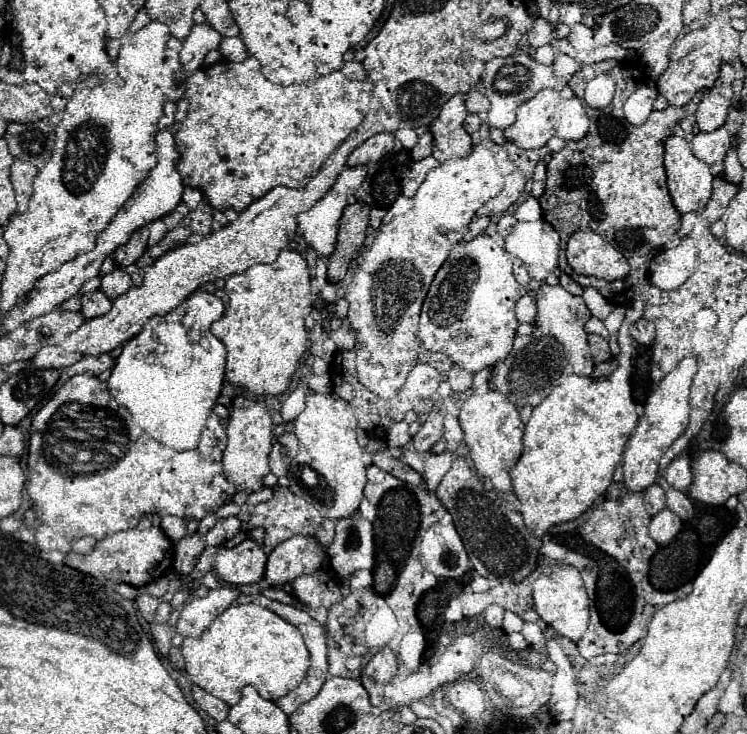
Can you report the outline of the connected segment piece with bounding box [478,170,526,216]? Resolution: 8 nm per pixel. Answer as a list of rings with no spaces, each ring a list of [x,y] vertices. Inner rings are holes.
[[[514,170],[514,172],[508,174],[504,180],[506,180],[506,182],[504,182],[502,192],[500,192],[496,198],[492,198],[488,204],[484,204],[484,206],[478,210],[478,216],[494,216],[494,214],[500,214],[500,212],[508,210],[510,206],[514,206],[514,204],[518,202],[518,198],[522,196],[522,190],[524,190],[524,182],[526,182],[524,174],[518,172],[518,170]]]

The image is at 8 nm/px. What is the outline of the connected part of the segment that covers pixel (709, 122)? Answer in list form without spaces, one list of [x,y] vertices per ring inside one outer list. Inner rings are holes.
[[[712,88],[704,94],[696,108],[696,122],[702,132],[714,132],[720,126],[724,126],[726,116],[728,116],[730,100],[720,94],[720,90]]]

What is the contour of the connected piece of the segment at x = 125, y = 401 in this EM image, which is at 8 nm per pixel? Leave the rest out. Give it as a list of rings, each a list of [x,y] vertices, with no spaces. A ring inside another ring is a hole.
[[[194,292],[166,316],[152,318],[144,326],[144,330],[122,348],[116,360],[114,372],[108,380],[110,394],[118,404],[128,408],[136,424],[140,424],[154,440],[158,440],[166,448],[174,448],[180,452],[196,448],[206,418],[216,404],[216,396],[220,394],[224,382],[226,346],[210,332],[210,324],[218,320],[224,310],[226,304],[218,296],[212,296],[208,292]]]

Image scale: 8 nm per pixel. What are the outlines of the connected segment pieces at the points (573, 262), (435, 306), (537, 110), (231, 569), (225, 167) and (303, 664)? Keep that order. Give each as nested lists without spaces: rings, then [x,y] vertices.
[[[574,232],[568,240],[566,260],[574,272],[604,278],[608,282],[623,280],[629,275],[630,265],[627,258],[612,244],[598,240],[594,232]]]
[[[480,234],[466,244],[458,242],[424,300],[418,336],[426,350],[444,352],[454,364],[474,374],[508,356],[518,322],[534,322],[536,302],[524,294],[526,290],[514,280],[510,254],[488,234]]]
[[[540,90],[534,98],[520,104],[516,110],[516,122],[508,126],[506,136],[520,148],[542,148],[554,136],[554,108],[560,102],[558,90]]]
[[[246,538],[234,548],[222,548],[216,554],[214,568],[218,576],[230,584],[254,584],[264,578],[266,552],[252,538]]]
[[[248,56],[246,60],[242,62],[230,62],[226,58],[220,58],[218,62],[214,64],[204,64],[200,66],[184,84],[186,88],[186,96],[188,96],[188,102],[190,102],[190,108],[188,108],[188,116],[180,122],[178,130],[176,130],[176,144],[178,144],[178,172],[182,176],[182,182],[184,186],[192,186],[192,188],[198,188],[204,198],[210,202],[210,206],[214,210],[220,210],[220,212],[242,212],[252,200],[264,196],[268,190],[276,188],[276,186],[288,186],[288,188],[304,188],[310,180],[310,176],[314,176],[314,172],[318,172],[318,168],[322,168],[322,164],[326,162],[326,158],[360,126],[360,122],[364,120],[364,116],[368,114],[370,110],[370,102],[372,102],[372,90],[374,90],[374,82],[368,78],[368,80],[350,80],[348,76],[344,76],[342,72],[330,72],[322,78],[314,78],[306,84],[292,84],[292,86],[280,86],[280,84],[274,84],[270,80],[266,80],[262,74],[260,74],[260,64],[254,56]]]
[[[232,604],[202,636],[186,636],[180,650],[190,680],[230,706],[238,702],[246,684],[252,684],[262,698],[276,702],[300,684],[310,666],[298,628],[258,604]]]

